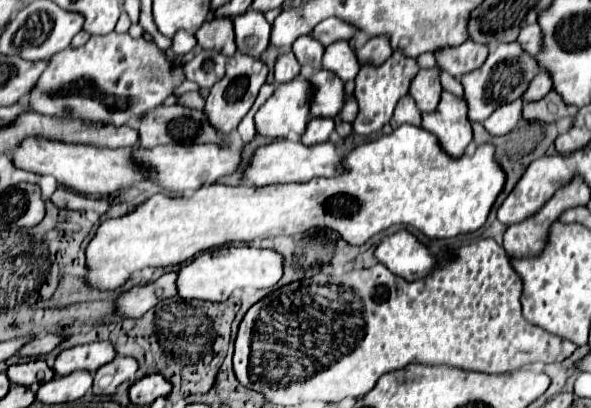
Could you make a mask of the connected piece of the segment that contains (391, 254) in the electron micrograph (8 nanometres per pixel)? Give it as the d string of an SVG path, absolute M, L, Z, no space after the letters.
M400 230L380 240L374 256L392 274L408 282L426 276L436 266L436 256L426 246L422 246L408 230Z

